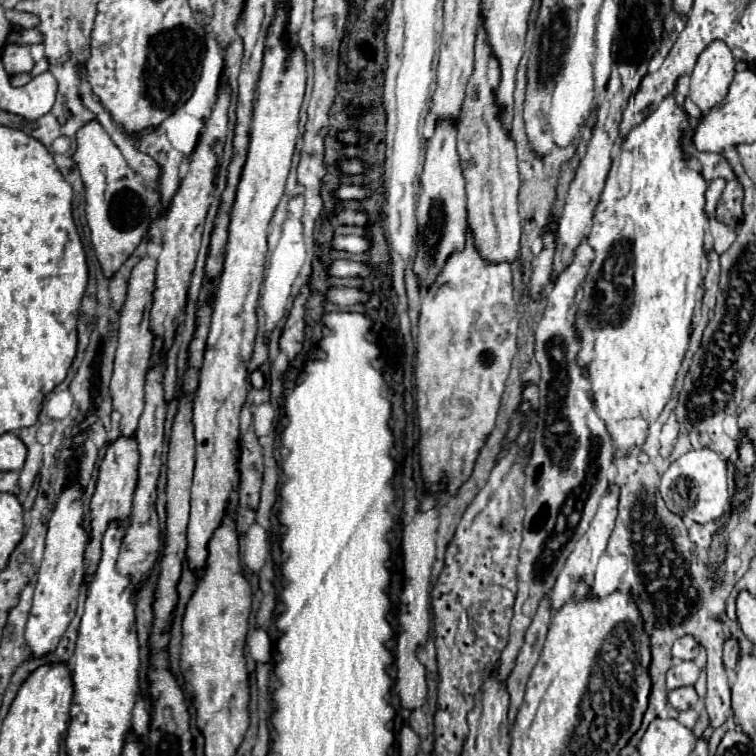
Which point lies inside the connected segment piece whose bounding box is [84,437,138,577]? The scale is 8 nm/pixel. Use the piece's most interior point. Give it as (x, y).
(118, 476)

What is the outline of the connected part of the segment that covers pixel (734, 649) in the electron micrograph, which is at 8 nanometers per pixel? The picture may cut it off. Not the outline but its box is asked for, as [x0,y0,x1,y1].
[724,637,740,669]

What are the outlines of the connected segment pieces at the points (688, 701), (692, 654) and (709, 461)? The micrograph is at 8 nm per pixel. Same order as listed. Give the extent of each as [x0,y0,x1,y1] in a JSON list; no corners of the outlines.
[[668,687,698,711],[672,635,698,661],[660,449,730,523]]

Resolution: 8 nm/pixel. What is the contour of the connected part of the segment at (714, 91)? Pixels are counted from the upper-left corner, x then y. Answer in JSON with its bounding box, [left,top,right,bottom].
[690,41,734,111]

